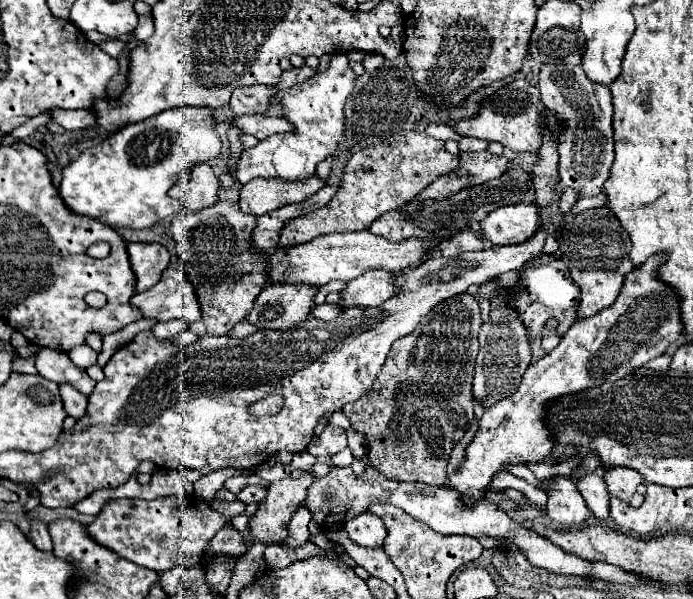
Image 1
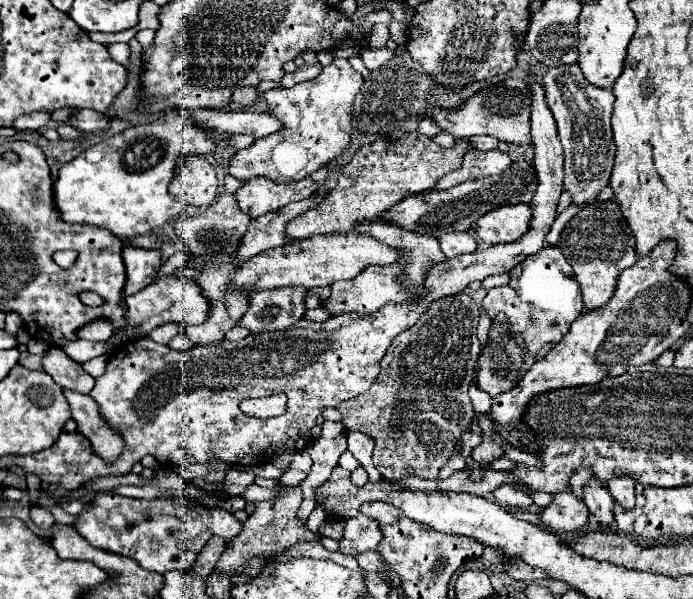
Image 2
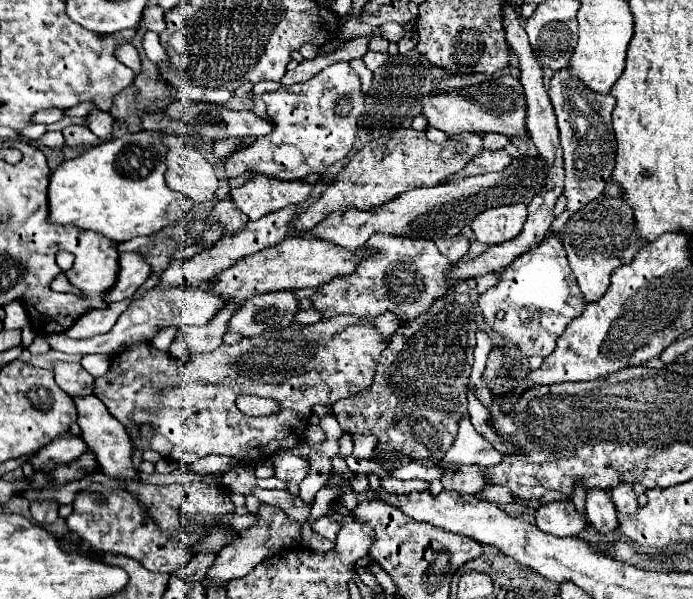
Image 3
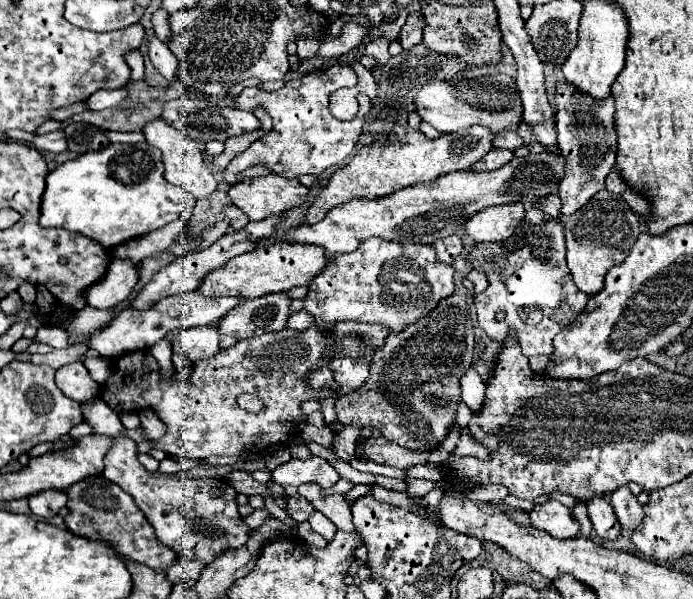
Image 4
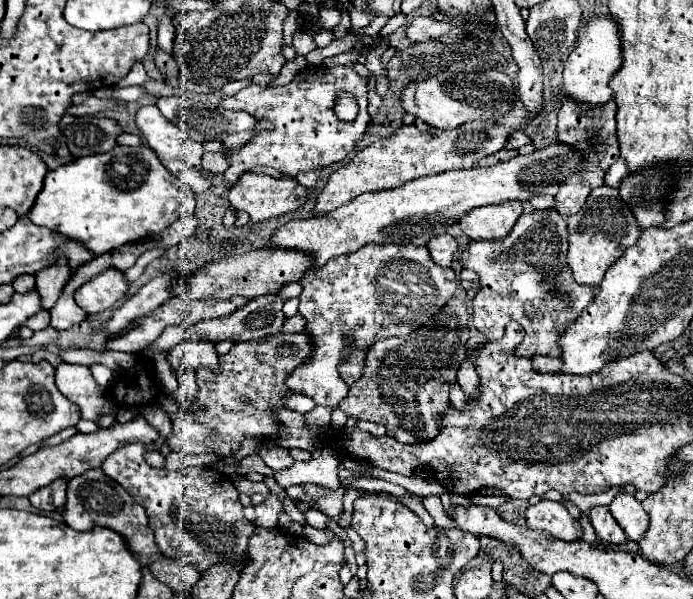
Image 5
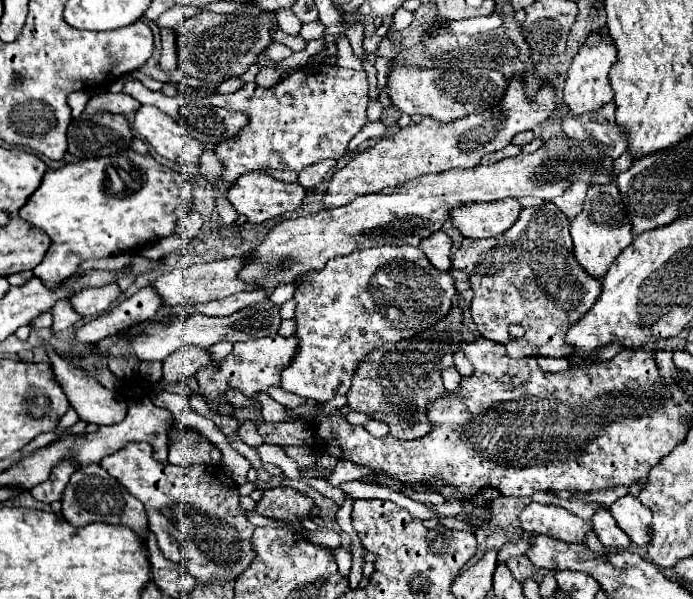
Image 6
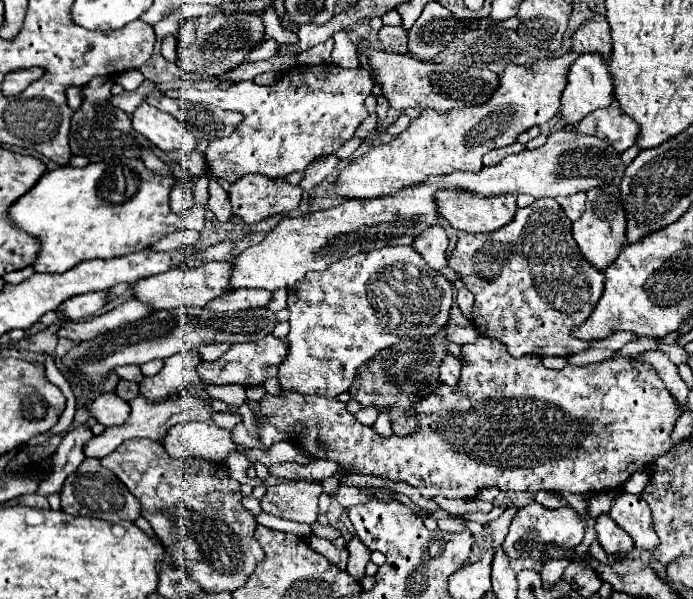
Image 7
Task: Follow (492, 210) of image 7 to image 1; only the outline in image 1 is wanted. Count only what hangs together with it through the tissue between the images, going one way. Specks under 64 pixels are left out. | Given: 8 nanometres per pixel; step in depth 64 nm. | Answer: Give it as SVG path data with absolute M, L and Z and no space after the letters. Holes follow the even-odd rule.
M514 204L502 206L490 212L486 220L480 222L480 234L498 246L522 244L540 230L540 214L534 204Z

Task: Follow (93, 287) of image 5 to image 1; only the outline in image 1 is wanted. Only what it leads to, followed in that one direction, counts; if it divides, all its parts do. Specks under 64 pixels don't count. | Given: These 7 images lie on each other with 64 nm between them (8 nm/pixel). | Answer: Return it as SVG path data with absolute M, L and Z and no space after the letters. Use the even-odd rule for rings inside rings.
M130 242L128 254L130 254L132 270L138 280L136 282L138 292L152 288L170 264L168 250L158 242L148 242L148 244L146 242Z

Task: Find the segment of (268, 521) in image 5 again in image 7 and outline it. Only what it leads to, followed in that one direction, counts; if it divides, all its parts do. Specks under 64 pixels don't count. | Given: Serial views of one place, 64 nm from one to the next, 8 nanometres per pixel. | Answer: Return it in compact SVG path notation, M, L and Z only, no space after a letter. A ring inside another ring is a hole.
M282 482L266 488L260 500L262 512L272 516L292 520L292 522L316 522L318 516L318 496L322 494L320 484L310 482Z

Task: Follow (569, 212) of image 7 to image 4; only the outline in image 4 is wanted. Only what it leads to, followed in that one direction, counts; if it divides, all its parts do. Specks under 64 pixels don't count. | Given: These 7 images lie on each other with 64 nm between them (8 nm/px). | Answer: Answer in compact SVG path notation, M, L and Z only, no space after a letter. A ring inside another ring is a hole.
M566 80L556 82L556 130L560 154L566 158L564 178L560 182L562 214L574 214L596 192L604 190L604 180L616 162L616 130L614 130L614 100L592 100L584 92L576 92Z

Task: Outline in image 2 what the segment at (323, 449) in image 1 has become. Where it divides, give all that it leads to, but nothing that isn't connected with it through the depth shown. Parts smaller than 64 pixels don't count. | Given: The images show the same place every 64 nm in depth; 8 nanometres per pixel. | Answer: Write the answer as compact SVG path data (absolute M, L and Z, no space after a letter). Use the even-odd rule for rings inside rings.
M324 422L320 438L312 440L306 452L312 456L314 464L308 478L300 484L304 492L302 506L298 508L296 518L306 524L310 512L314 510L314 490L328 480L332 470L338 466L340 454L346 450L346 428L338 422Z

